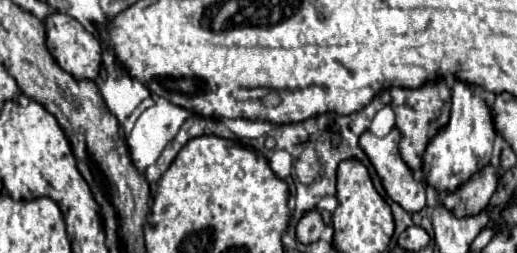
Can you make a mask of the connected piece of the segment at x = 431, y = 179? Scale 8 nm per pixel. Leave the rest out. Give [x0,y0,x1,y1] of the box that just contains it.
[424,80,496,192]

